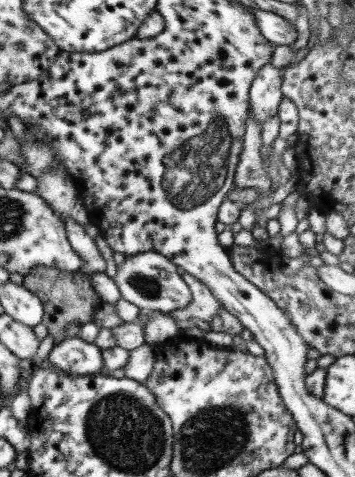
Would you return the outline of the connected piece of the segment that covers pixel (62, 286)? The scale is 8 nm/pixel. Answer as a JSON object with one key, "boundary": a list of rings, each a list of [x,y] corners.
{"boundary":[[[37,266],[24,276],[23,285],[41,299],[44,306],[42,324],[47,326],[55,345],[67,338],[79,337],[81,327],[93,320],[95,311],[103,304],[91,286],[91,280],[79,271],[68,272]]]}

